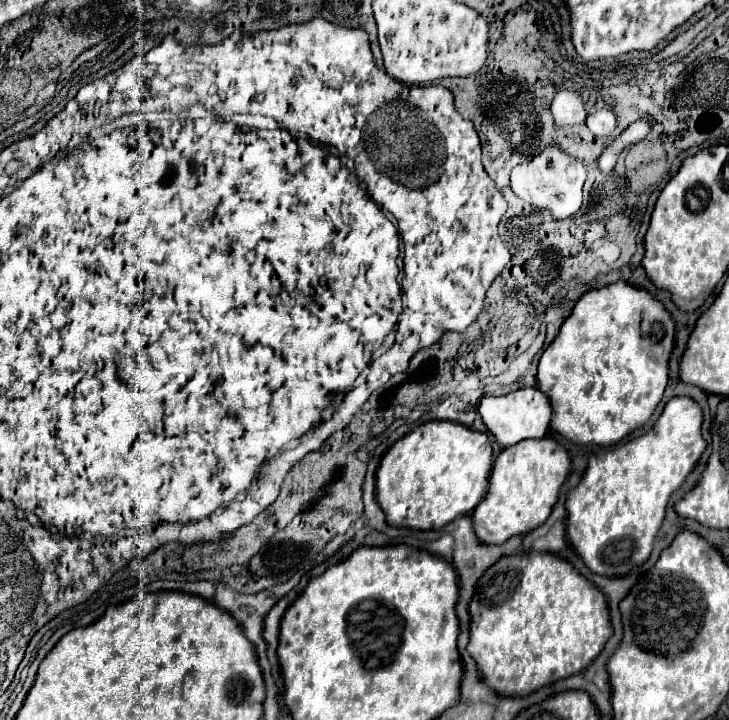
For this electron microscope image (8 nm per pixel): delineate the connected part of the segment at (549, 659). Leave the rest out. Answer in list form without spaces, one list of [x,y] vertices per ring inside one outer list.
[[[527,552],[527,554],[515,554],[515,556],[501,558],[477,582],[473,600],[469,604],[469,612],[471,612],[471,630],[469,630],[467,652],[477,662],[479,672],[483,674],[485,684],[489,688],[493,688],[501,696],[527,696],[527,694],[539,690],[541,686],[547,686],[551,682],[557,682],[557,680],[563,680],[567,676],[583,672],[605,650],[605,644],[613,636],[613,626],[611,626],[611,616],[609,616],[609,606],[607,606],[605,594],[595,584],[591,584],[589,580],[585,580],[567,560],[563,560],[563,558],[559,558],[557,554],[551,554],[551,552]]]

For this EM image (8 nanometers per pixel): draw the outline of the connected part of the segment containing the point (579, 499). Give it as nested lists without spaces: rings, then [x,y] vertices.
[[[677,396],[667,402],[661,418],[647,434],[589,458],[583,480],[567,496],[567,538],[591,572],[601,576],[623,576],[649,558],[653,540],[665,518],[669,496],[683,486],[707,448],[707,442],[701,436],[701,424],[703,412],[699,404],[693,398]]]

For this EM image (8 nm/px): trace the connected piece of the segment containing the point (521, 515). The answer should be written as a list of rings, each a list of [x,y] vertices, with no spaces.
[[[553,438],[525,440],[505,448],[491,470],[489,494],[473,510],[473,528],[483,544],[503,544],[511,536],[529,534],[551,514],[559,490],[569,476],[571,460],[567,450]]]

